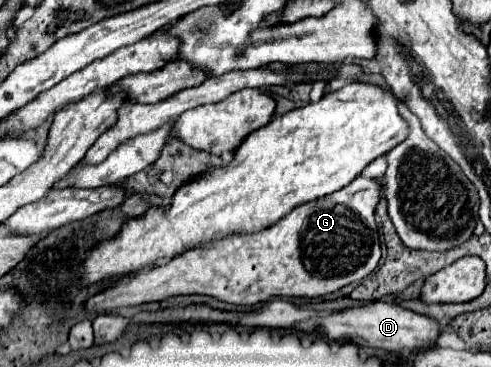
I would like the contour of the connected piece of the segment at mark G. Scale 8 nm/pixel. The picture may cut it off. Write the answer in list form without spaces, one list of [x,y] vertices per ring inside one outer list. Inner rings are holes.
[[[357,177],[343,189],[325,195],[321,199],[303,203],[295,207],[289,215],[285,215],[275,225],[253,233],[253,235],[231,235],[231,239],[221,239],[215,243],[215,247],[207,247],[207,251],[185,251],[183,255],[159,265],[149,267],[147,271],[137,273],[131,277],[131,281],[123,281],[117,285],[107,287],[105,291],[93,295],[85,307],[91,313],[105,313],[111,309],[127,307],[127,305],[141,305],[149,301],[163,301],[171,295],[211,295],[215,299],[247,307],[261,301],[267,301],[273,295],[285,295],[285,297],[319,297],[329,295],[353,281],[365,279],[381,259],[381,247],[379,247],[379,235],[377,235],[377,223],[373,219],[375,205],[381,197],[383,189],[377,183],[377,179],[365,179]]]

